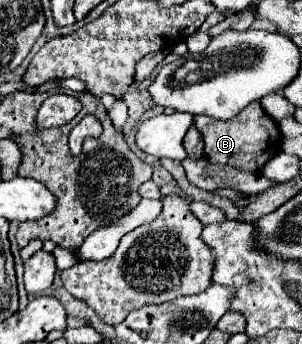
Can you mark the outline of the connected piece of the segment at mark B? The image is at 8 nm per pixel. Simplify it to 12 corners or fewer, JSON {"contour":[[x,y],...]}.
{"contour":[[251,103],[235,119],[195,115],[205,161],[257,173],[281,147]]}

